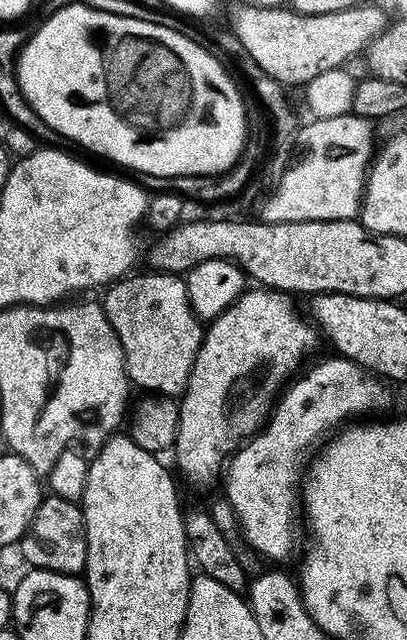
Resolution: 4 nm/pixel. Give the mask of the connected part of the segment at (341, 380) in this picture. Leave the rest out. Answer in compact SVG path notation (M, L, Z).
M341 355L333 356L316 362L310 370L307 368L299 372L283 388L266 424L229 458L224 469L226 501L242 528L242 537L260 556L267 557L270 563L284 563L280 561L288 560L297 551L302 533L304 537L304 529L300 524L300 490L306 470L318 450L330 440L335 431L341 430L347 423L381 414L378 412L390 405L390 393L386 390L388 385L385 380L363 369L355 361Z

